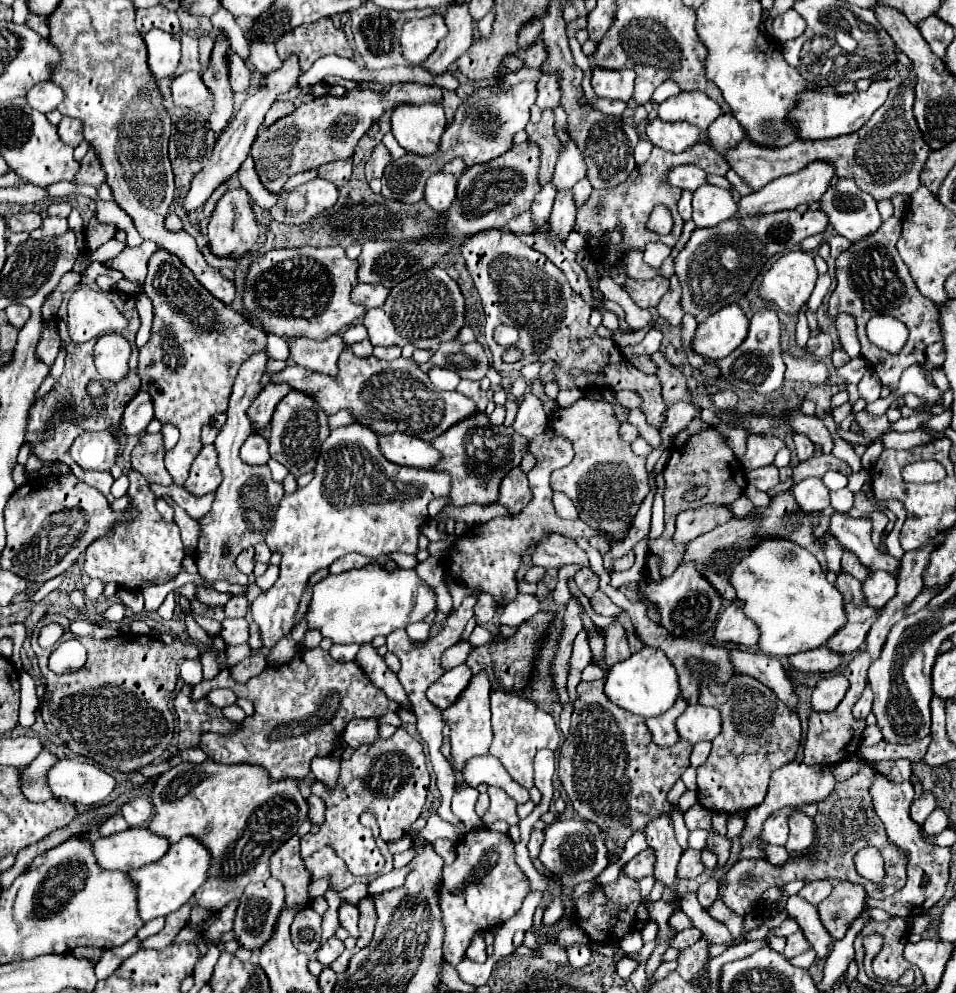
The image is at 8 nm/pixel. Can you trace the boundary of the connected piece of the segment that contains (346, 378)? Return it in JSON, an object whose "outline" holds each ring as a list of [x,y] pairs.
{"outline":[[[343,351],[339,359],[337,379],[329,379],[325,375],[317,375],[315,371],[287,365],[279,371],[273,381],[285,381],[293,389],[309,391],[321,407],[325,407],[327,415],[337,413],[341,407],[353,409],[363,423],[367,423],[377,435],[401,431],[423,441],[433,441],[441,433],[445,433],[451,425],[461,421],[463,417],[477,411],[475,403],[457,393],[457,391],[439,391],[411,359],[395,359],[381,361],[377,357],[359,359],[351,351]]]}

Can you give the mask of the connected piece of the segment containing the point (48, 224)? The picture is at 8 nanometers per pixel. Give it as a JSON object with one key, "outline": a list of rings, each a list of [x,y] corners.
{"outline":[[[47,217],[47,219],[43,219],[43,225],[31,233],[31,237],[37,237],[37,239],[43,239],[43,237],[59,237],[67,229],[69,229],[67,227],[67,219]]]}

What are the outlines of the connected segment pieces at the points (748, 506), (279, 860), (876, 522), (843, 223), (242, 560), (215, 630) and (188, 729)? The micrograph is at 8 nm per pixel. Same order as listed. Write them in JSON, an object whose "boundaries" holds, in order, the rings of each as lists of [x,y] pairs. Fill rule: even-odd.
{"boundaries":[[[[741,495],[741,499],[737,499],[737,503],[729,505],[729,509],[733,511],[735,517],[745,517],[745,515],[749,515],[755,509],[755,505],[751,501],[747,501],[745,495]]],[[[291,837],[271,857],[271,875],[285,887],[287,909],[309,905],[311,875],[299,857],[299,837]]],[[[878,511],[870,512],[867,515],[870,516],[870,520],[873,525],[871,536],[872,542],[874,543],[876,548],[880,550],[881,548],[881,543],[879,541],[880,535],[881,532],[884,530],[885,526],[888,524],[889,519],[884,513]]],[[[839,179],[835,189],[829,187],[819,203],[829,215],[831,227],[851,243],[873,235],[883,223],[875,199],[859,191],[851,179]]],[[[245,549],[237,559],[235,559],[235,565],[241,573],[245,575],[251,575],[253,573],[253,567],[255,567],[255,549]]],[[[190,611],[190,613],[193,615],[196,622],[208,633],[209,636],[213,637],[217,635],[221,637],[221,629],[222,629],[221,623],[212,618],[197,615],[192,611]]],[[[189,685],[183,687],[181,693],[175,697],[175,711],[179,717],[179,749],[195,747],[199,743],[201,733],[233,733],[237,729],[235,723],[227,721],[221,715],[221,709],[211,705],[207,699],[191,701],[189,699]]]]}

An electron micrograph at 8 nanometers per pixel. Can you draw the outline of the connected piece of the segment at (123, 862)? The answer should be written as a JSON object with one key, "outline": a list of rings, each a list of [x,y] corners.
{"outline":[[[131,827],[123,833],[97,837],[93,843],[97,863],[111,871],[133,871],[161,859],[169,851],[169,841],[153,835],[147,827]]]}

